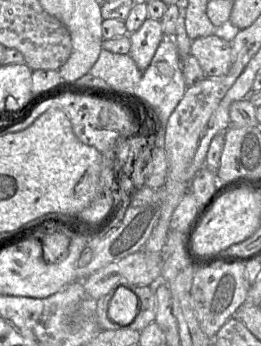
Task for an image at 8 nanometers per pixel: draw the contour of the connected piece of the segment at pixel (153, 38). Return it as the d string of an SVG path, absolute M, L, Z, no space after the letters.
M147 18L136 32L129 34L129 38L131 43L129 55L136 66L145 71L164 38L161 21Z

